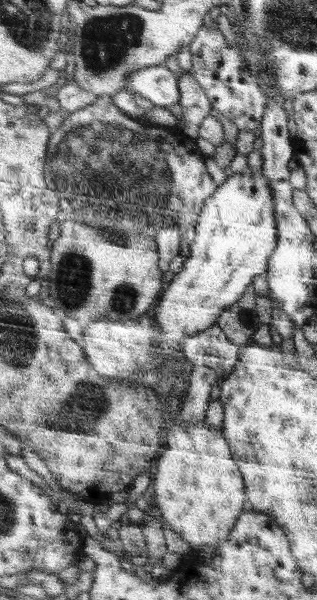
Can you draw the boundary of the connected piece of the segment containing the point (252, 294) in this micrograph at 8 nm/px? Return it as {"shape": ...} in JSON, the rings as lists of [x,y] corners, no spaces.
{"shape":[[[254,285],[250,286],[241,301],[229,307],[219,320],[219,325],[228,338],[242,349],[252,343],[254,338],[255,330],[254,327],[250,329],[250,325],[258,323],[257,301],[259,296],[257,288]]]}

